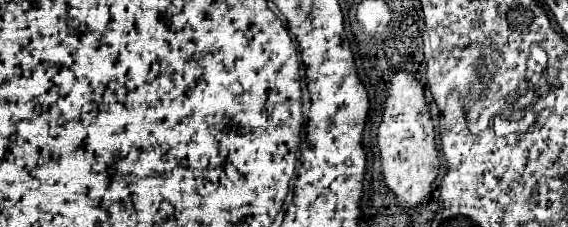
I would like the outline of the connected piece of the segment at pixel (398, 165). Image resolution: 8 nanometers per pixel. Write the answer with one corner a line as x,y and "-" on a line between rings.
395,73
387,83
389,95
379,127
379,155
385,183
397,195
401,207
415,207
431,191
431,183
439,173
435,147
435,127
425,105
425,89
409,73

